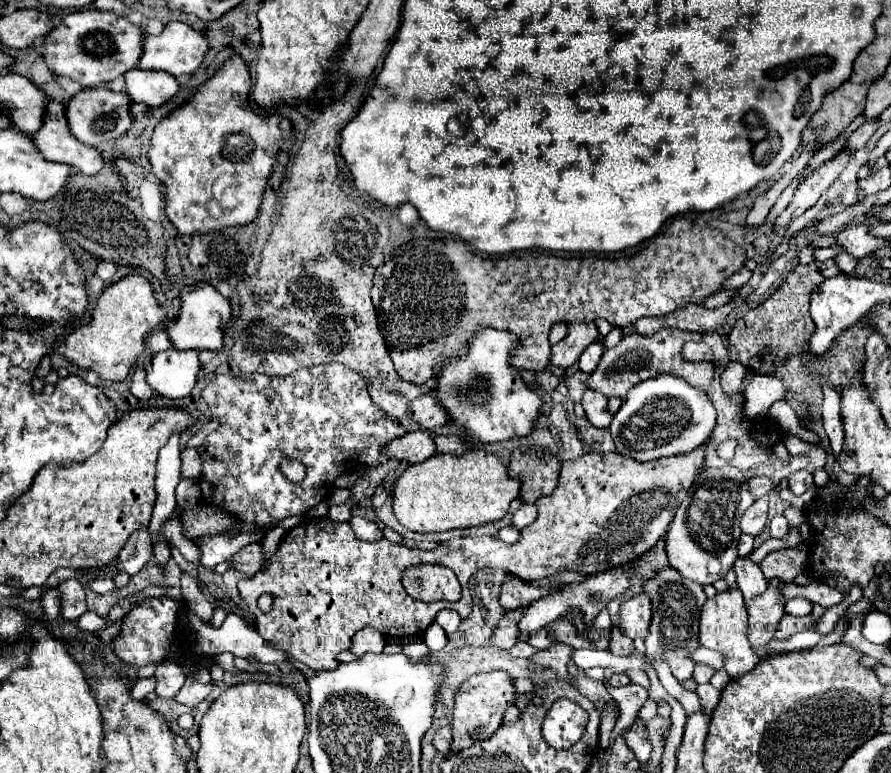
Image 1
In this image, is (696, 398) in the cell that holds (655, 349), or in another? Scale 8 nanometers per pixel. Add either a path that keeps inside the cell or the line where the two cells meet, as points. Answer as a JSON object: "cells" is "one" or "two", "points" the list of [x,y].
{"cells":"two","points":[[623,400],[636,385],[652,377],[660,376],[662,373],[683,377],[690,385],[707,392]]}

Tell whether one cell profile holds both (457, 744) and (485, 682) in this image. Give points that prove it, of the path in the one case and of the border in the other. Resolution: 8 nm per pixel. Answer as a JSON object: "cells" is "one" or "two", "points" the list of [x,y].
{"cells":"one","points":[[457,743]]}

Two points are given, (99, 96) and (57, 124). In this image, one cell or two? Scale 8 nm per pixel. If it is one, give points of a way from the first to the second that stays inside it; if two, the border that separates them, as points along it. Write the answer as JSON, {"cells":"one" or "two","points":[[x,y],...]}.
{"cells":"two","points":[[66,103],[65,116],[68,118],[68,125],[72,135],[86,145],[102,149]]}

